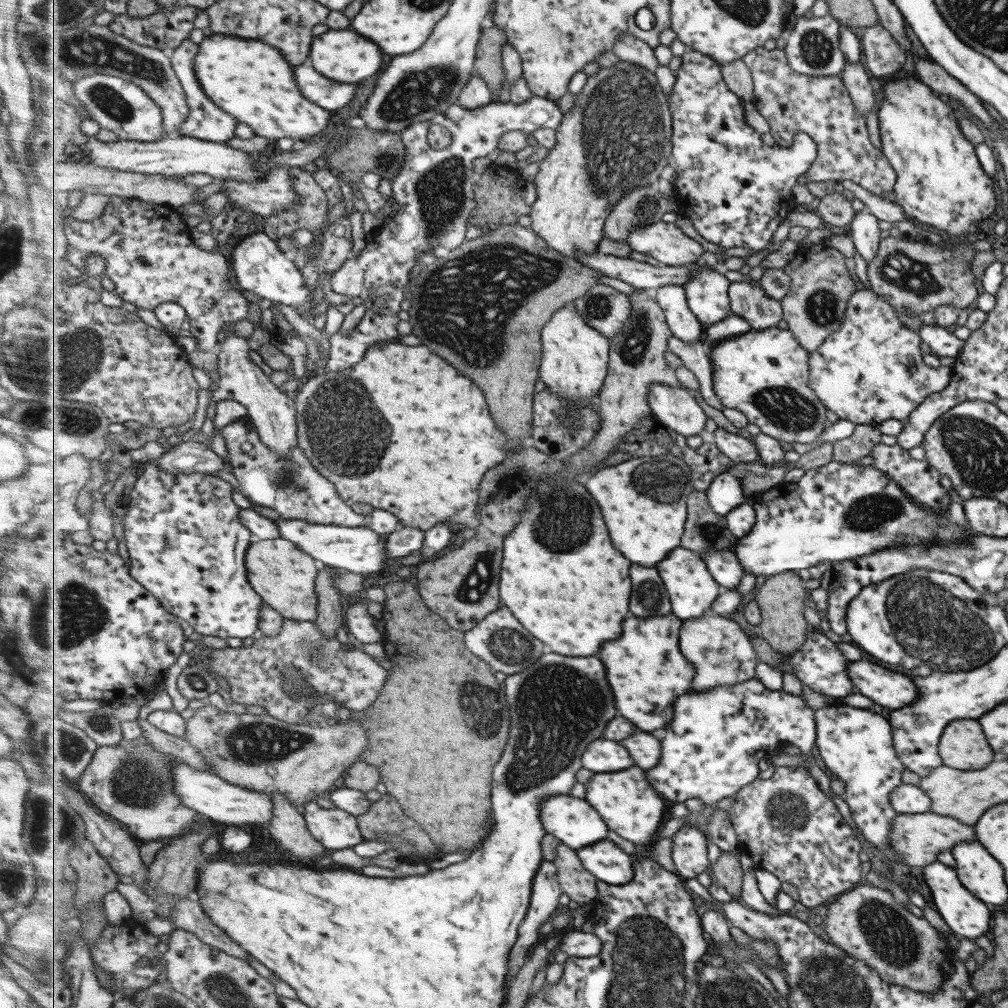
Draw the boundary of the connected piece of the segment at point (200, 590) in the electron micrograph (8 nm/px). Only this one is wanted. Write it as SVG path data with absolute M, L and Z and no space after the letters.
M146 462L145 469L139 476L129 495L130 503L128 504L128 513L123 518L125 542L127 546L127 554L131 560L130 567L131 576L134 580L149 590L167 612L175 615L184 622L187 622L193 630L203 636L218 636L221 638L251 638L257 630L260 630L261 608L263 608L263 598L251 587L248 580L248 568L246 565L246 554L256 539L251 529L242 523L240 512L243 510L233 502L233 486L225 480L212 476L205 472L193 473L175 473L163 470L156 462Z

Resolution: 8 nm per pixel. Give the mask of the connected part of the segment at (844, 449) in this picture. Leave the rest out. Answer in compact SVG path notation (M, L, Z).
M856 424L847 438L832 443L832 461L851 463L867 460L871 448L879 444L879 440L881 433L875 426Z

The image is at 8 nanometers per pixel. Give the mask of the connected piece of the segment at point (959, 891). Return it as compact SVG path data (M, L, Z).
M938 861L922 867L922 876L929 887L931 900L937 912L954 936L962 936L969 940L989 933L989 910L983 906L978 898L975 898L956 877L953 868L940 864Z

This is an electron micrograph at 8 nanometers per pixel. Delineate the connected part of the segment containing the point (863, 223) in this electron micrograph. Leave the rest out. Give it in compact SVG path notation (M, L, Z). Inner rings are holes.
M866 207L858 213L855 211L854 218L849 224L851 230L851 243L854 251L867 263L875 258L877 245L879 245L879 227L877 219L871 215Z

